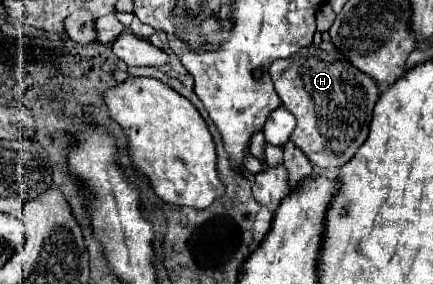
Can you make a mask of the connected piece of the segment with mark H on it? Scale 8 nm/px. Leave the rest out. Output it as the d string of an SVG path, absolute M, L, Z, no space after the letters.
M322 42L320 46L310 44L292 58L276 60L270 66L270 78L274 82L274 90L280 96L282 104L296 116L298 124L292 134L292 142L306 154L306 158L314 166L324 170L340 168L366 142L370 120L372 120L372 108L378 100L376 82L364 72L360 72L358 68L354 68L330 42Z

